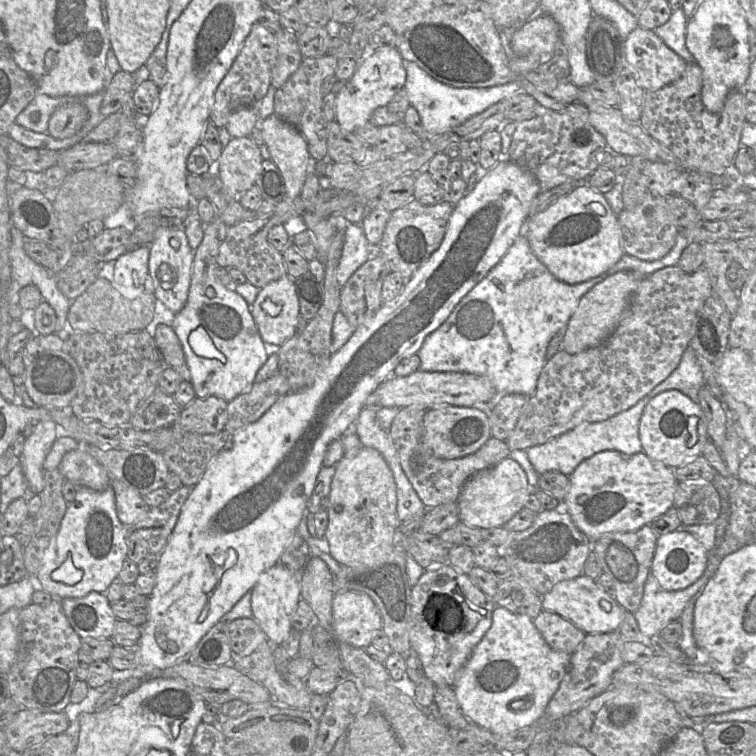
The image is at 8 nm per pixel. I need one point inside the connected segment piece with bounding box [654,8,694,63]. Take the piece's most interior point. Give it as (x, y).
(672, 33)

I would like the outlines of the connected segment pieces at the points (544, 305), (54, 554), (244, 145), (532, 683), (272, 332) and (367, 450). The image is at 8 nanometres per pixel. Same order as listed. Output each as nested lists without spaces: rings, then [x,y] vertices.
[[[524,230],[501,261],[460,300],[447,319],[426,337],[417,353],[420,358],[420,370],[476,374],[486,378],[498,396],[523,394],[531,397],[536,391],[540,374],[547,362],[546,351],[551,338],[560,329],[566,328],[585,293],[607,276],[618,271],[629,270],[649,275],[664,267],[677,265],[687,245],[687,238],[678,231],[673,247],[660,259],[646,261],[624,253],[606,273],[584,282],[568,284],[555,278],[538,260],[531,250]]]
[[[79,486],[74,501],[68,504],[58,532],[51,539],[44,553],[36,576],[41,582],[42,589],[53,598],[82,598],[93,591],[105,593],[113,580],[119,577],[119,572],[127,558],[127,526],[118,518],[114,490],[108,487],[96,491]]]
[[[250,136],[231,137],[229,143],[222,148],[214,164],[215,174],[231,200],[239,200],[243,193],[256,184],[262,161],[260,148]]]
[[[495,606],[489,630],[458,673],[454,690],[463,715],[494,735],[507,735],[539,719],[556,693],[571,655],[553,650],[524,614]]]
[[[285,275],[260,289],[251,313],[262,340],[281,347],[296,335],[300,308],[295,281]]]
[[[364,446],[354,457],[344,455],[335,465],[335,469],[329,494],[330,516],[325,535],[330,554],[339,564],[353,569],[375,569],[385,561],[394,545],[401,542],[393,474],[383,456],[376,449]]]

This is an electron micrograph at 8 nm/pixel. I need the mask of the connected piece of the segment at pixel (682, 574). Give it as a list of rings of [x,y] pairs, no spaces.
[[[679,529],[658,538],[651,573],[663,590],[677,591],[697,581],[703,575],[707,563],[708,552],[699,540],[689,531]]]

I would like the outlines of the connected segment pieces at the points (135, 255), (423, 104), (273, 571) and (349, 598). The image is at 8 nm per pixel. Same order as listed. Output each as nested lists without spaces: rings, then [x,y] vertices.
[[[149,246],[121,255],[112,264],[112,283],[126,298],[135,298],[145,290],[149,273]]]
[[[405,61],[405,68],[407,79],[404,88],[410,105],[420,115],[427,137],[444,134],[463,124],[469,118],[482,113],[490,106],[500,101],[508,101],[518,93],[525,93],[520,77],[492,87],[456,88],[435,80],[414,62]]]
[[[278,562],[259,575],[250,592],[252,618],[264,632],[268,641],[275,646],[281,645],[289,636],[292,620],[301,599],[300,574]]]
[[[337,592],[332,601],[332,632],[338,643],[366,649],[382,629],[381,615],[364,592]]]

